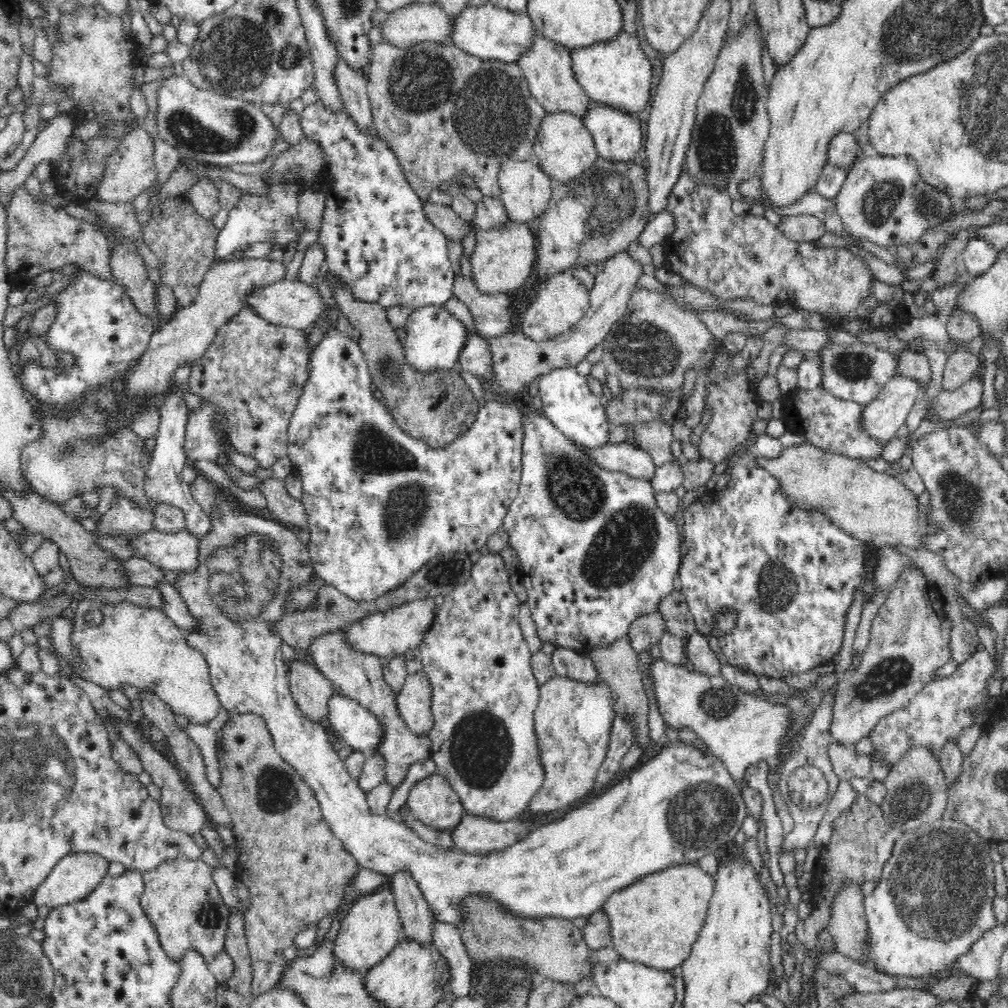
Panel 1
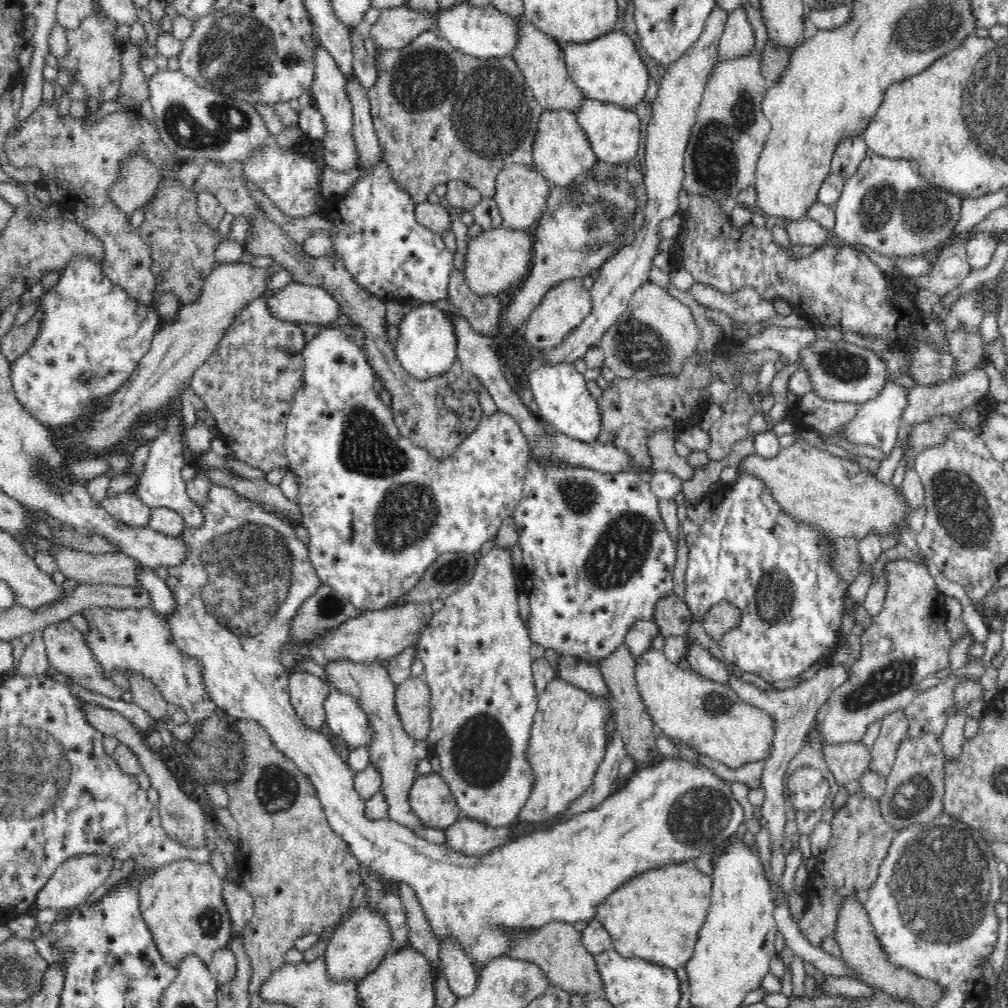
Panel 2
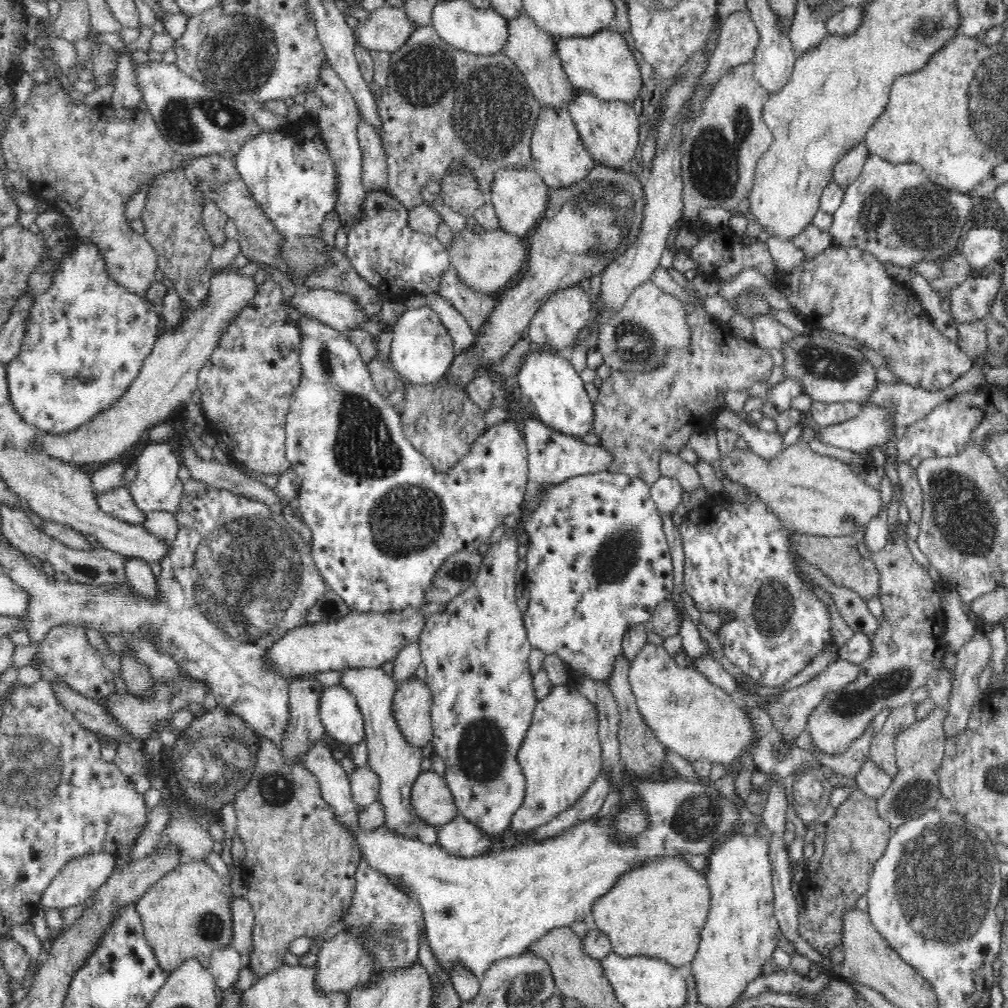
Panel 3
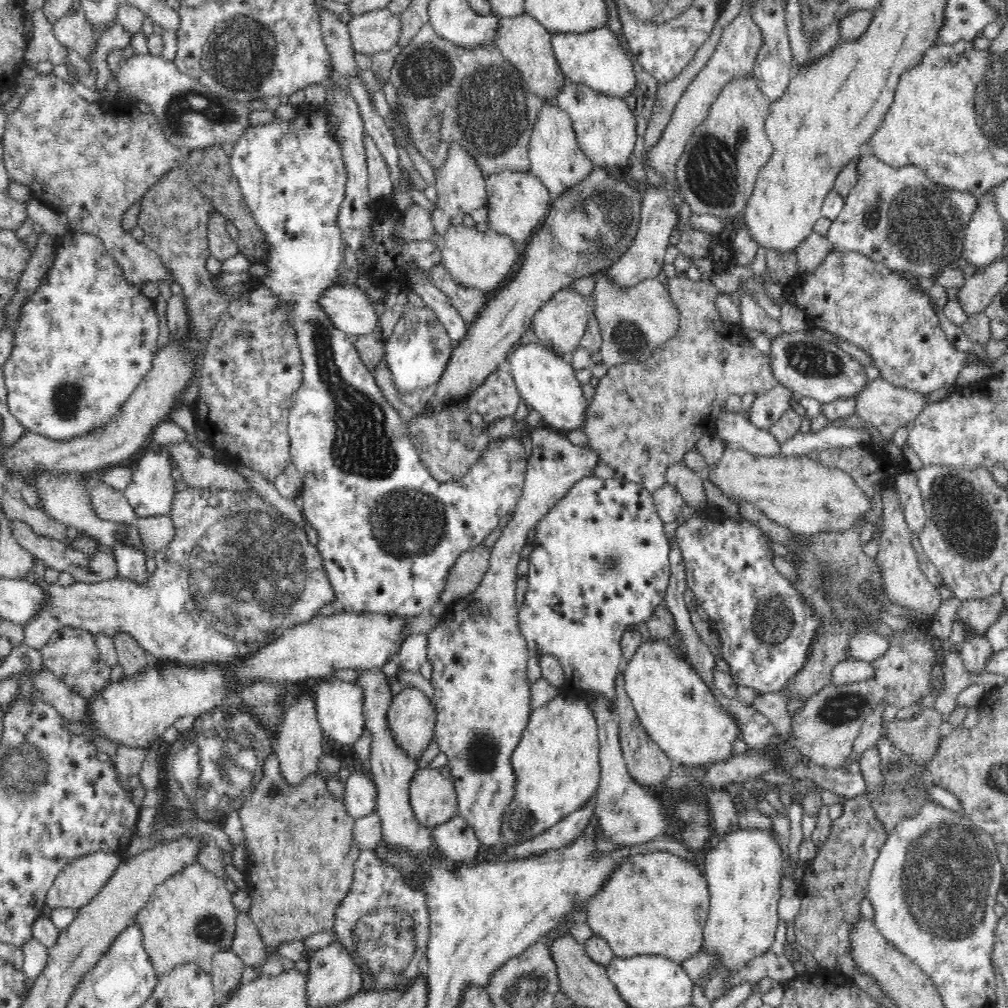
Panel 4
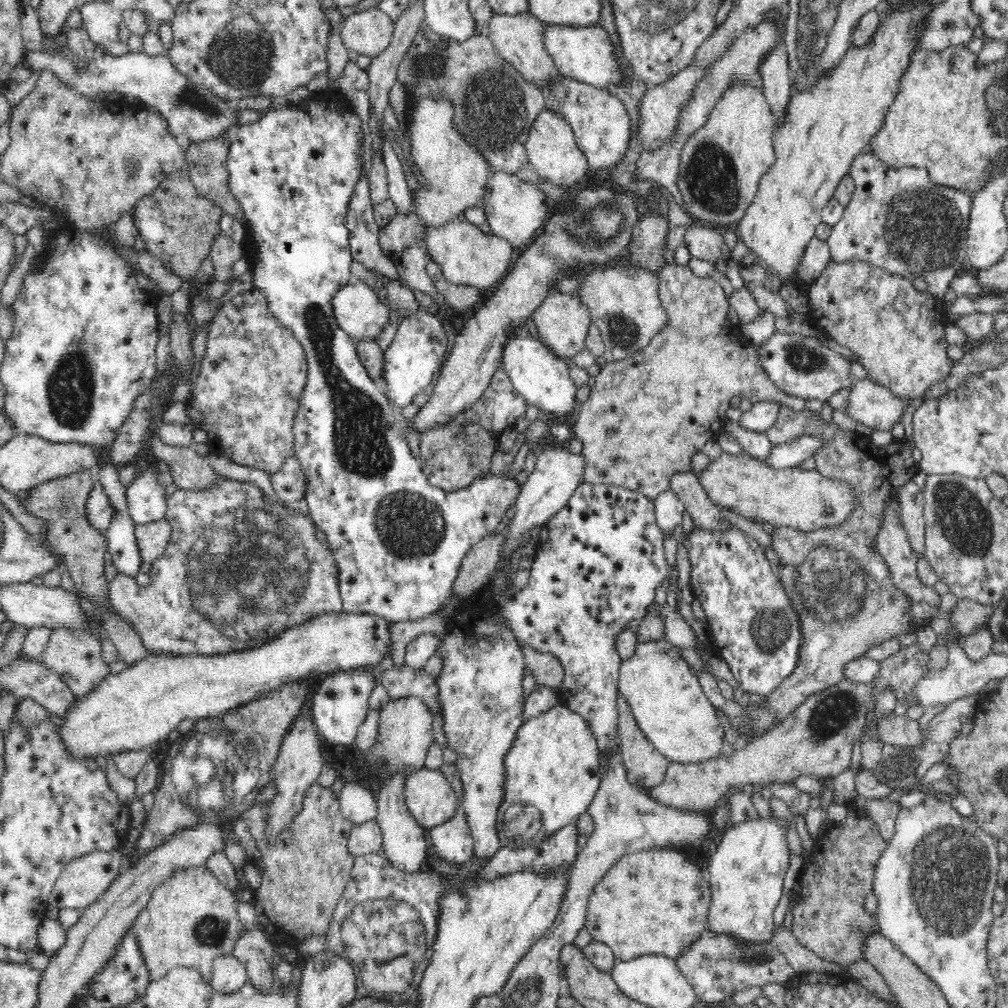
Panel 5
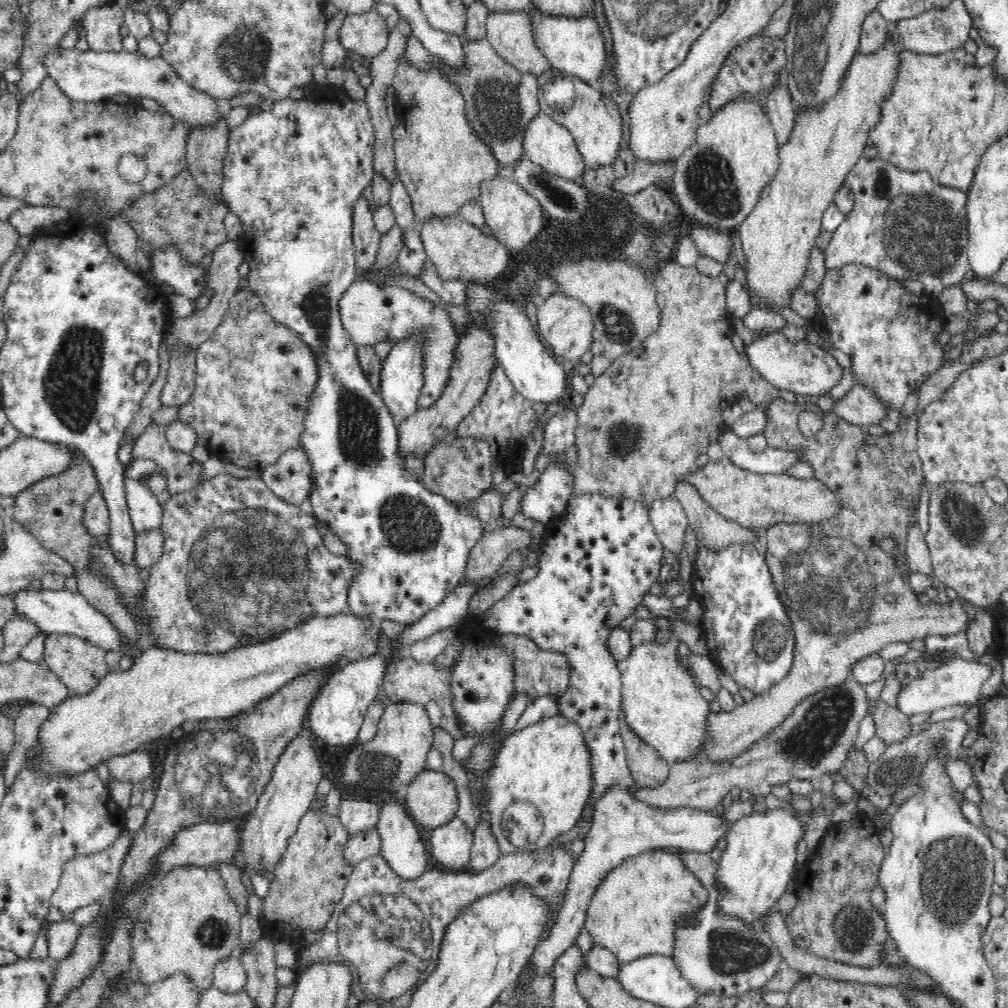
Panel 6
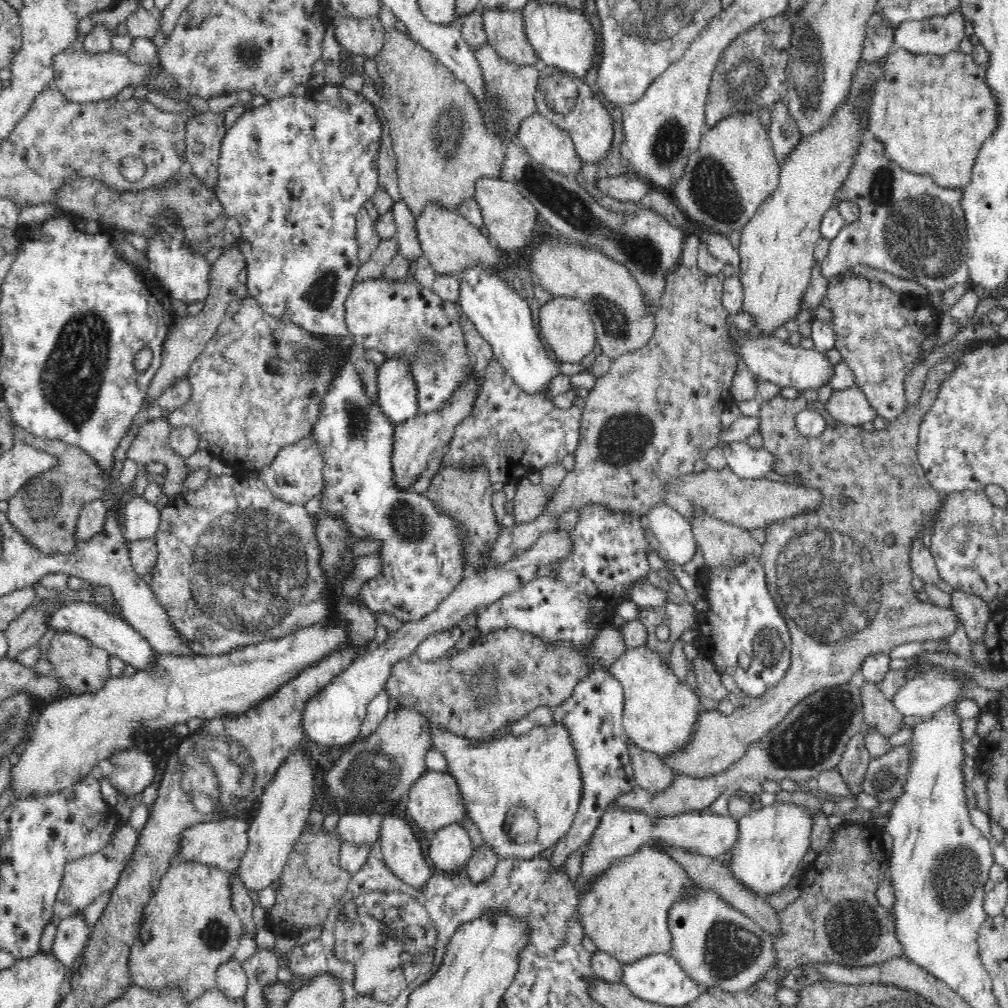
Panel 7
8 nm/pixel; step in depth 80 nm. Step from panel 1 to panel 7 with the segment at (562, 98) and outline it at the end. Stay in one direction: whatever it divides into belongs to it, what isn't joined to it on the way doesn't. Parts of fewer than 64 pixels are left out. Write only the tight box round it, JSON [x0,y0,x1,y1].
[482,9,542,67]

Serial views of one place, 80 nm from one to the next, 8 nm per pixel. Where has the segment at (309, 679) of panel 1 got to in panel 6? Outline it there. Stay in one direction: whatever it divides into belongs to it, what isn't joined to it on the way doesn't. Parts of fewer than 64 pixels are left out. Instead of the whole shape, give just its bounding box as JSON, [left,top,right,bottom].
[241,736,322,874]

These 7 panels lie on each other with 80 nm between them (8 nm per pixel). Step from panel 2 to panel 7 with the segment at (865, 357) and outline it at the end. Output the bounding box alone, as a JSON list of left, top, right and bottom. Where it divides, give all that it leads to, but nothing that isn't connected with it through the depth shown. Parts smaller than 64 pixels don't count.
[733,335,834,392]

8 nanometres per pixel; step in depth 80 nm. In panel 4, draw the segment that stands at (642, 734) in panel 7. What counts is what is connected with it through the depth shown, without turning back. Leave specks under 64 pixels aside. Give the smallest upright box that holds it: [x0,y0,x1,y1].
[622,638,742,765]

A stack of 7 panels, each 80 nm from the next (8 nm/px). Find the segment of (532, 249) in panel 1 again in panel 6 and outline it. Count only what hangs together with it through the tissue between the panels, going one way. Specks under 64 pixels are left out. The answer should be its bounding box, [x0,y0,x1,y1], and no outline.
[420,212,512,285]

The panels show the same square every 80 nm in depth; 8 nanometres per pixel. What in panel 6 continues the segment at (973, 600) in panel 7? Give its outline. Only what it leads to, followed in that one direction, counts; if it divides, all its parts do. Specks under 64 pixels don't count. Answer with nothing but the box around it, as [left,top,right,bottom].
[958,598,994,656]

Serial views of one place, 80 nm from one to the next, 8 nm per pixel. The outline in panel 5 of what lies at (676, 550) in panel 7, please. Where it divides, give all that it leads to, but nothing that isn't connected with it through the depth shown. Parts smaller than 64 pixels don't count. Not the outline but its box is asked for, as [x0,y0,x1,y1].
[654,491,685,535]

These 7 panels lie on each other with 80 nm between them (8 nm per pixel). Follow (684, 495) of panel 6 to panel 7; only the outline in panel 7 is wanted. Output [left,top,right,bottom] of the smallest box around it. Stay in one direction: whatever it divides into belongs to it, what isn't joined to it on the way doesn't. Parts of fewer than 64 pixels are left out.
[691,506,763,567]

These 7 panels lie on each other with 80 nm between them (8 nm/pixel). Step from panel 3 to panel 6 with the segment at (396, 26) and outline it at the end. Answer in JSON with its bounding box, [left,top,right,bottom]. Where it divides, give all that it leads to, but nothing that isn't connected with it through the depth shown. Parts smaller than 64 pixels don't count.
[339,9,389,59]

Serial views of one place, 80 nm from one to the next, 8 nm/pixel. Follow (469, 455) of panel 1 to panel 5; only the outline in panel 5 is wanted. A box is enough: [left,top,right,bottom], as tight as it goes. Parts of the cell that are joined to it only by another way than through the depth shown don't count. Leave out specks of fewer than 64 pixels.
[227,92,521,623]

